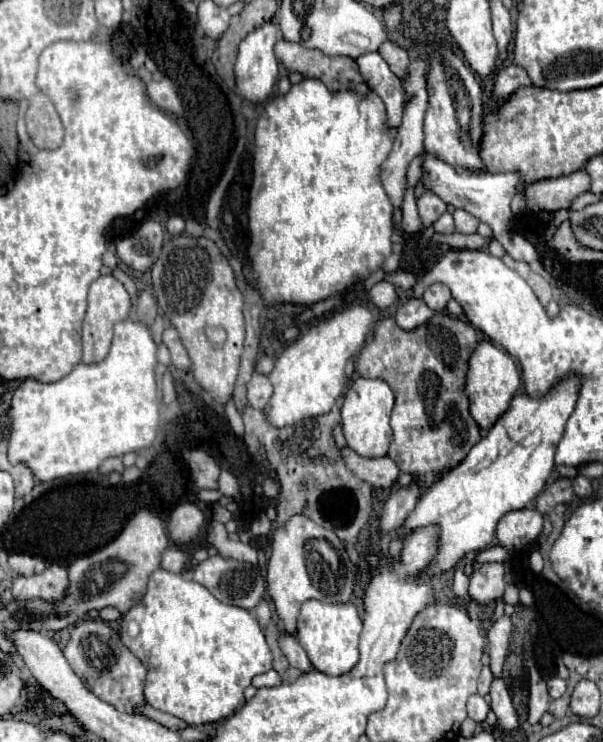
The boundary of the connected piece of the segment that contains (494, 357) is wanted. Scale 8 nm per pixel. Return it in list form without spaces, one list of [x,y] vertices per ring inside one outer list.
[[[482,340],[476,346],[476,352],[472,352],[472,360],[468,360],[468,384],[464,392],[468,392],[470,400],[470,414],[478,422],[482,430],[492,428],[492,424],[508,410],[510,398],[520,386],[520,374],[516,370],[514,360],[510,354],[500,350],[490,340]]]

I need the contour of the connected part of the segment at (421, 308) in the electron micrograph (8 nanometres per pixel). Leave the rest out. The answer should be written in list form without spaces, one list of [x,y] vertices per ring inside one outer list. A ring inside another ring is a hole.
[[[410,298],[396,310],[396,322],[404,330],[414,330],[416,326],[424,324],[434,312],[424,304],[424,300]]]

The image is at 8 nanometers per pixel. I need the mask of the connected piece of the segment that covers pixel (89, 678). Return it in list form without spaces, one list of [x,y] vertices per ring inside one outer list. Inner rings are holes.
[[[82,620],[74,626],[72,636],[64,648],[64,656],[70,662],[72,670],[84,680],[84,684],[88,686],[90,692],[94,692],[100,700],[112,704],[114,708],[120,708],[120,712],[132,712],[136,714],[136,708],[140,704],[146,704],[144,700],[144,678],[146,678],[146,668],[144,664],[122,644],[120,636],[116,630],[112,630],[108,624],[104,624],[102,620]]]

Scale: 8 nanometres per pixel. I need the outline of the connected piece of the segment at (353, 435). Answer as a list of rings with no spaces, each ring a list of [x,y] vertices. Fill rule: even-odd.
[[[354,378],[350,390],[346,392],[342,404],[342,434],[346,444],[364,458],[380,458],[388,454],[388,446],[392,442],[392,428],[390,428],[390,412],[394,406],[394,392],[384,380],[370,380],[370,378]]]

